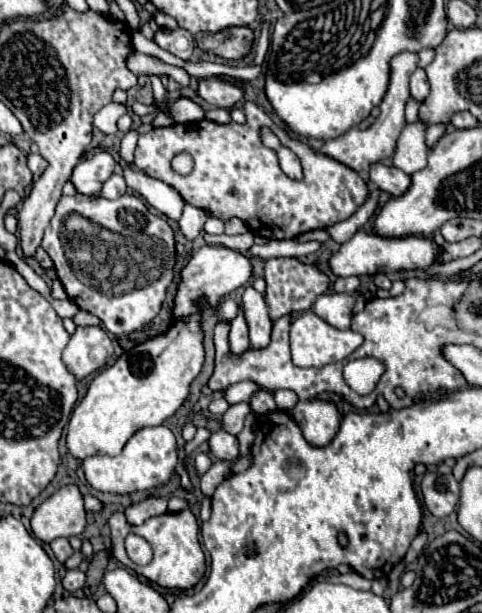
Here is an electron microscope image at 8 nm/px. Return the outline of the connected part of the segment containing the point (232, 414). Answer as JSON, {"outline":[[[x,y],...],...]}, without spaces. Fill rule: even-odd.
{"outline":[[[236,403],[228,407],[228,411],[222,415],[222,429],[232,435],[238,435],[244,429],[244,419],[250,411],[252,409],[248,403]]]}

